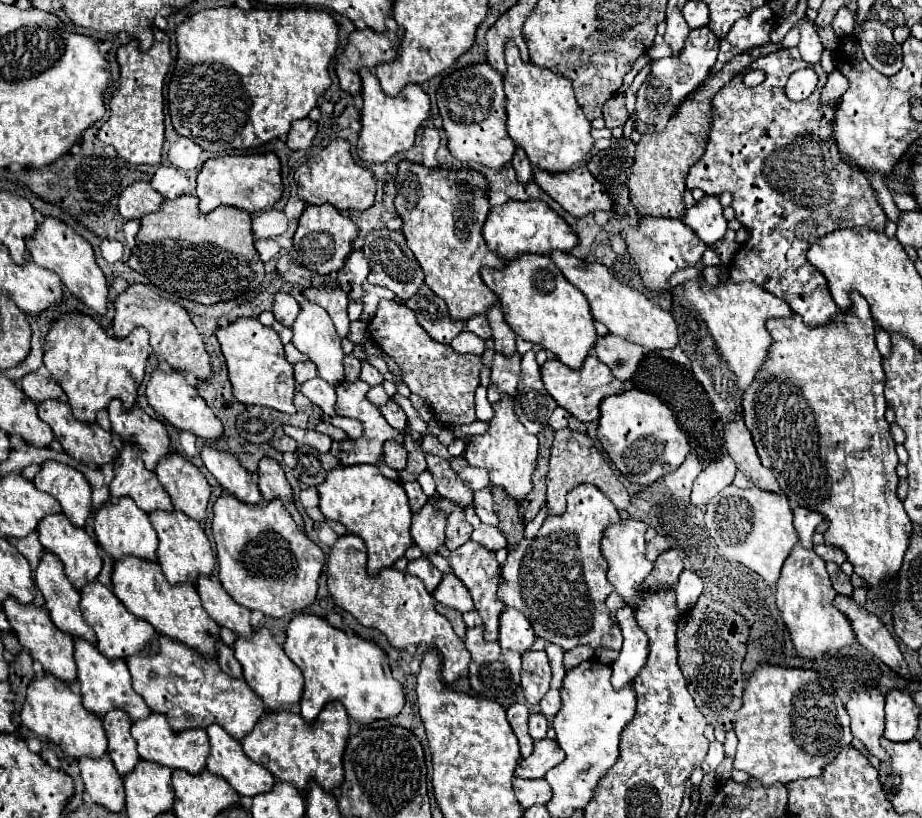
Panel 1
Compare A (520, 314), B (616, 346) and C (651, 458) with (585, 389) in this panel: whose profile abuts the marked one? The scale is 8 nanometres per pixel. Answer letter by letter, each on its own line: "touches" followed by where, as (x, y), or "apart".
A: touches (570, 366)
B: touches (609, 368)
C: touches (609, 396)

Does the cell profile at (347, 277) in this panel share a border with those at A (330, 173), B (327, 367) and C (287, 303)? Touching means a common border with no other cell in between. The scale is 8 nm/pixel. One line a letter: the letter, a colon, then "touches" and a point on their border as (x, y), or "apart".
A: apart
B: apart
C: apart

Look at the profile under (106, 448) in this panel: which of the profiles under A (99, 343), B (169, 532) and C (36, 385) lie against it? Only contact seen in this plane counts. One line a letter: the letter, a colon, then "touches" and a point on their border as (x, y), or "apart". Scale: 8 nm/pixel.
A: touches (74, 415)
B: apart
C: touches (51, 398)

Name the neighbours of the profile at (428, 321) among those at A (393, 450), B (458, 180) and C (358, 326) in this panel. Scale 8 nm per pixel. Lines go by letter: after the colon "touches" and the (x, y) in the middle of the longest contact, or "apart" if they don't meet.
A: apart
B: touches (444, 302)
C: apart

